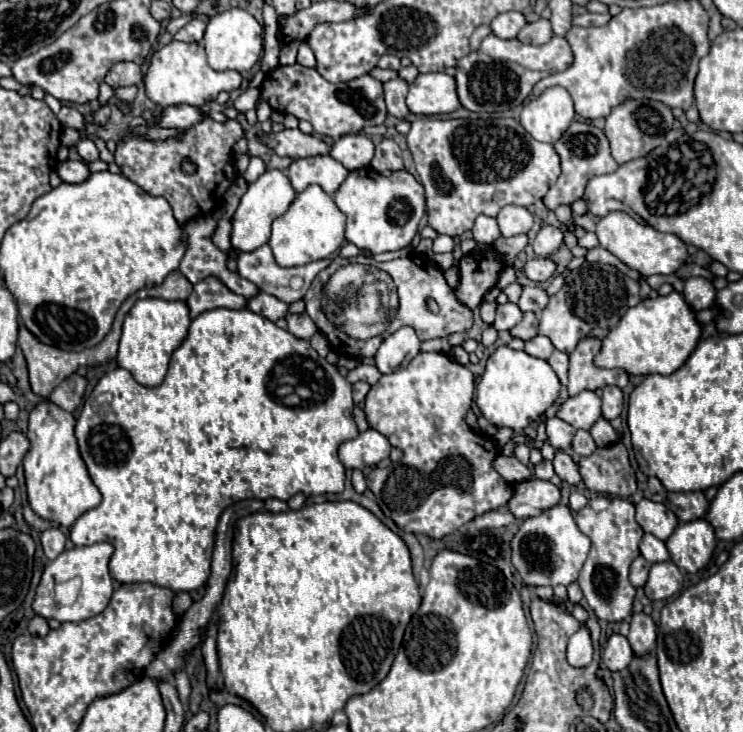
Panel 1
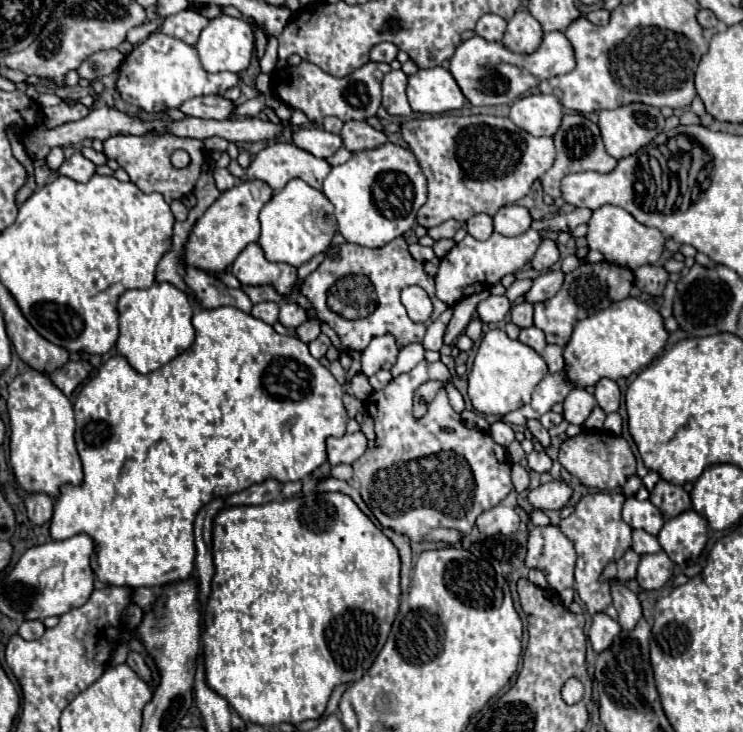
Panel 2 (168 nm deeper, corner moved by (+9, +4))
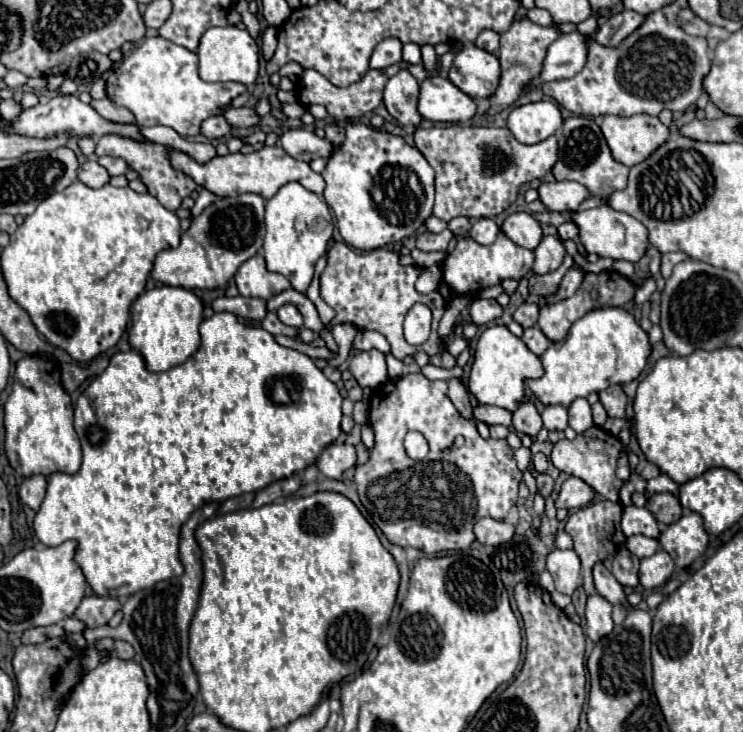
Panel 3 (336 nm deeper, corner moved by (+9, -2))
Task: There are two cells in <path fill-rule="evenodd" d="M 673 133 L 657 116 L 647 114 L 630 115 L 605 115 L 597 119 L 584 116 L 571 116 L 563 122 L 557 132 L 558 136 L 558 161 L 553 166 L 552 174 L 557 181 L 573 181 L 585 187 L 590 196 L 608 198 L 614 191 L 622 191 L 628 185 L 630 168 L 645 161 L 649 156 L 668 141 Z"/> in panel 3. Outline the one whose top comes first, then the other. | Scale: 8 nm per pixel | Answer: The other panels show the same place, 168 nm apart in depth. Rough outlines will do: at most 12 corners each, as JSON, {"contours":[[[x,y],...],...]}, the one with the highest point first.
{"contours":[[[605,115],[613,158],[629,168],[673,134],[657,116]],[[571,116],[557,132],[557,181],[608,198],[628,185],[599,121]]]}

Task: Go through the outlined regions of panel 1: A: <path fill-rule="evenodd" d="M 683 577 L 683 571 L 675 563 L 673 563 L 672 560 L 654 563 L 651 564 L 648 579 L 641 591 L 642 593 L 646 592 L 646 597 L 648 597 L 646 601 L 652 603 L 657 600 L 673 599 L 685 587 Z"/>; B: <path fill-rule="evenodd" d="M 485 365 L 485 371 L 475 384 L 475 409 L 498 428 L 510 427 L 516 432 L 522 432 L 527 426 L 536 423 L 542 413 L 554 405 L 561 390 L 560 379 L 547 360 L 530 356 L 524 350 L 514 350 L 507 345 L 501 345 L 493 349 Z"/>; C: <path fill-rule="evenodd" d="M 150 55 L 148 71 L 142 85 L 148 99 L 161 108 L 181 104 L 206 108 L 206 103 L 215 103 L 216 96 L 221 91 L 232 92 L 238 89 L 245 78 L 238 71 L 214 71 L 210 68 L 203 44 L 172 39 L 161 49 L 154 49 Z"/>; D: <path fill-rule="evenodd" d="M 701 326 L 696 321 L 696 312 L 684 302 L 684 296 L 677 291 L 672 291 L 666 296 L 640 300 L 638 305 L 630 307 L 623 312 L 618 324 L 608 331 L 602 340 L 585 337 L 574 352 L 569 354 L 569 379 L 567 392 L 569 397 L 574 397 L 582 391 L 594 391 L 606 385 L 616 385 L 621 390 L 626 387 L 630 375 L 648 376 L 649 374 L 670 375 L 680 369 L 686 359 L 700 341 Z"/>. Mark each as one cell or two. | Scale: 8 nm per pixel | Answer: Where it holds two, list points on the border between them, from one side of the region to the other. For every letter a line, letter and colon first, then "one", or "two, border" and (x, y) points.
A: one
B: one
C: one
D: two, border (601, 340), (599, 349), (593, 356), (593, 363), (601, 368), (624, 370), (629, 375)

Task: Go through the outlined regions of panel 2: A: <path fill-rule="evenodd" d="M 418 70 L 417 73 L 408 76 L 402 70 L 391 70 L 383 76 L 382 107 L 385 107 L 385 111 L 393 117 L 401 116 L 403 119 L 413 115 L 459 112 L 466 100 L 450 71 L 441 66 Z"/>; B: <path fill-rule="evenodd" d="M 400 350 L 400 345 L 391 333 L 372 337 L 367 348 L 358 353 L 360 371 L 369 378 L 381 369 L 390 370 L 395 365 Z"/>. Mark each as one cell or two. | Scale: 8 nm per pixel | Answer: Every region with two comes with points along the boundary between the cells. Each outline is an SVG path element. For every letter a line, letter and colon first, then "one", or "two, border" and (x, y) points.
A: two, border (408, 76), (405, 82), (405, 96), (408, 105), (415, 114)
B: one

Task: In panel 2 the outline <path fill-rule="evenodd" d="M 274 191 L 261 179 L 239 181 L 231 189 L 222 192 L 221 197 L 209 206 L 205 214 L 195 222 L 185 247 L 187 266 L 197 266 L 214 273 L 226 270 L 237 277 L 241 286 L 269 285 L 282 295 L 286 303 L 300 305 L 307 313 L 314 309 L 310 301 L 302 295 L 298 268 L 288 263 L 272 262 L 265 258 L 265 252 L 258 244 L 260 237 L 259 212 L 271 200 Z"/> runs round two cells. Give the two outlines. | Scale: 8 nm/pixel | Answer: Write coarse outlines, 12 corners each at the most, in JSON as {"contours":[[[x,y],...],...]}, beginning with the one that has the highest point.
{"contours":[[[239,181],[191,230],[186,265],[217,274],[258,242],[268,183]],[[258,242],[229,270],[241,286],[269,285],[284,302],[314,309],[302,295],[298,268],[268,261]]]}

